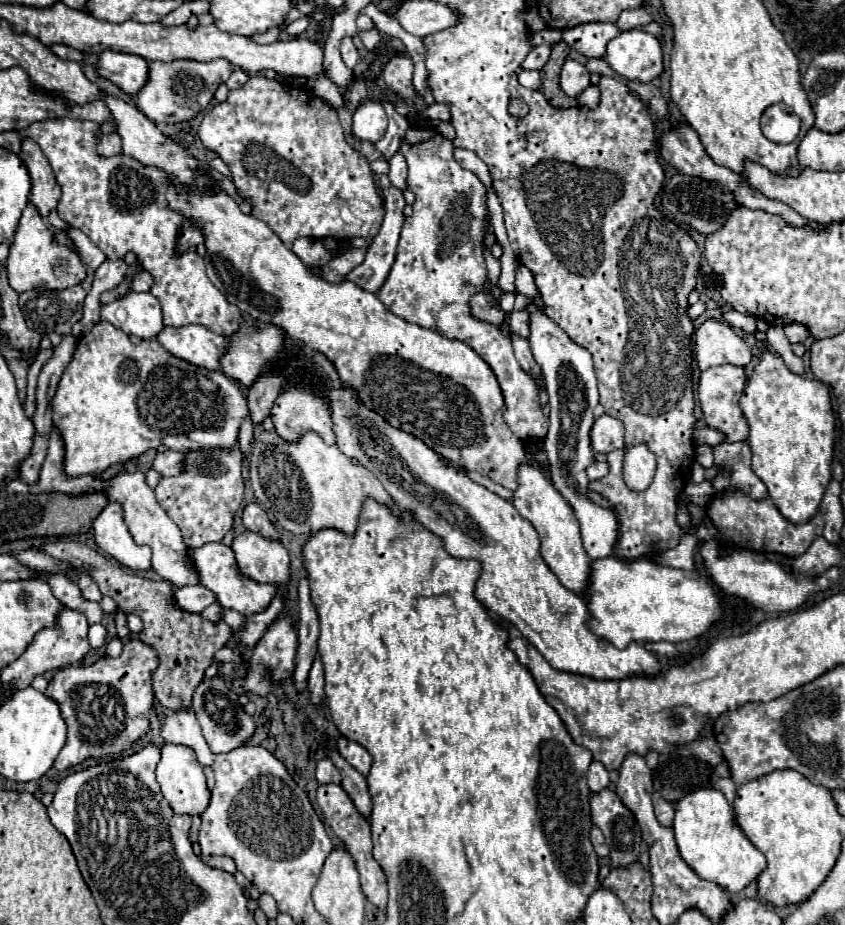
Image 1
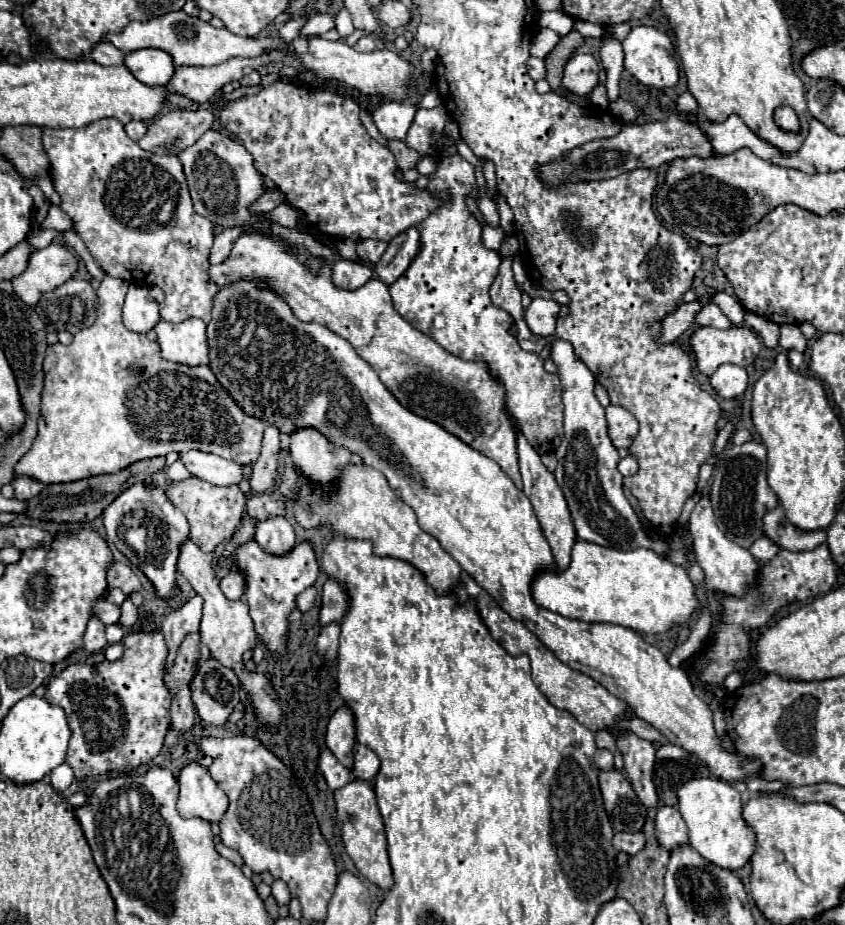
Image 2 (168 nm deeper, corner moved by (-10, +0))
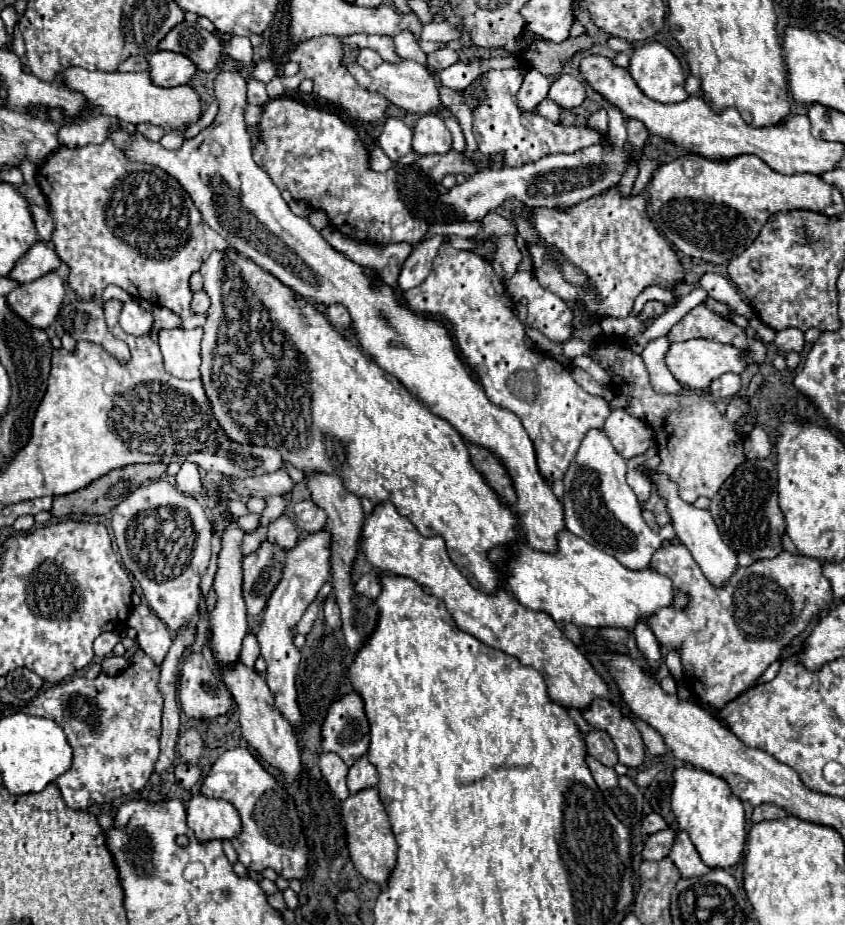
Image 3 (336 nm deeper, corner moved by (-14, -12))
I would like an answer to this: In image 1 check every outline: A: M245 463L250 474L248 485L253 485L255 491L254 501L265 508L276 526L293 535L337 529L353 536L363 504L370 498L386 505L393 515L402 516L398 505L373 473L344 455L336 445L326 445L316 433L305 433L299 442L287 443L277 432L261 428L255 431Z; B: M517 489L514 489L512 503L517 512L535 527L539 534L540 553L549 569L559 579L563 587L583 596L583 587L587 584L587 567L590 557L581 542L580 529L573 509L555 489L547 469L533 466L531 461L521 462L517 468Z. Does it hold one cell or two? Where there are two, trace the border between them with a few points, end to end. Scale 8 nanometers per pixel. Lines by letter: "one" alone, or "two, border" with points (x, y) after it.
A: one
B: one

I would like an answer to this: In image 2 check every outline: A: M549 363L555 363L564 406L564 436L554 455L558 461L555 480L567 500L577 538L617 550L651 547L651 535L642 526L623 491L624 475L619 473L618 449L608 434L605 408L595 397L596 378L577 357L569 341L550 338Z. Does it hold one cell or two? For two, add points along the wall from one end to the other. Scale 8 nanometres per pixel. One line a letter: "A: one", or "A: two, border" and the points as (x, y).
A: one

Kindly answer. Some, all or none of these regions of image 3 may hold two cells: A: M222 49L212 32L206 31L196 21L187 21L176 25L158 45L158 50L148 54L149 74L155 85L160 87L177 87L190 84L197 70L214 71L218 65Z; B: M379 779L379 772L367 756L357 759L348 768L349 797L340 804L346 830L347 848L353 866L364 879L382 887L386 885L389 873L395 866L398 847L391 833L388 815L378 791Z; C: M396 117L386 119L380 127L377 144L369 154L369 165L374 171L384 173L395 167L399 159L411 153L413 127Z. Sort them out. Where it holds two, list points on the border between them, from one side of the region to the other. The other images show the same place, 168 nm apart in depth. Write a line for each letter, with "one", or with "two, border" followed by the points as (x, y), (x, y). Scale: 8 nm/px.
A: two, border (158, 50), (166, 49), (181, 52), (194, 63), (197, 69)
B: two, border (377, 786), (361, 788), (357, 792), (350, 794)
C: two, border (377, 142), (382, 151), (395, 164)

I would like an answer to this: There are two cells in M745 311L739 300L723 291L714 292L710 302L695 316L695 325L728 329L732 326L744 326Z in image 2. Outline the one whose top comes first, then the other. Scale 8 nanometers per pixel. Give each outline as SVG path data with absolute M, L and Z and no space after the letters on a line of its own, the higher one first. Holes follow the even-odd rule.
M719 291L714 292L714 294L710 296L710 302L715 303L715 305L721 309L723 315L732 323L732 326L744 326L745 311L737 298L723 293L723 291Z
M709 302L703 306L703 309L699 310L699 313L695 316L695 325L697 326L710 326L717 329L728 329L732 327L732 323L729 319L723 315L723 312L715 303Z

